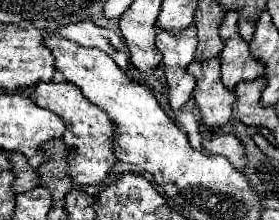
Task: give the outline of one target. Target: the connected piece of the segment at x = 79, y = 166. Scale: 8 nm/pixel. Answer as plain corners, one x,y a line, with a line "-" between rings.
40,81
28,91
28,97
38,107
48,109
58,117
62,117
66,125
62,141
72,151
72,155
68,157
68,171
66,171
68,177
78,185
104,183
112,165
116,163
116,157
112,151
112,123
108,123
106,115
98,107
92,107
88,99
84,99
84,95
80,95
80,91
76,91
76,87
72,87
66,81
60,81
60,83

